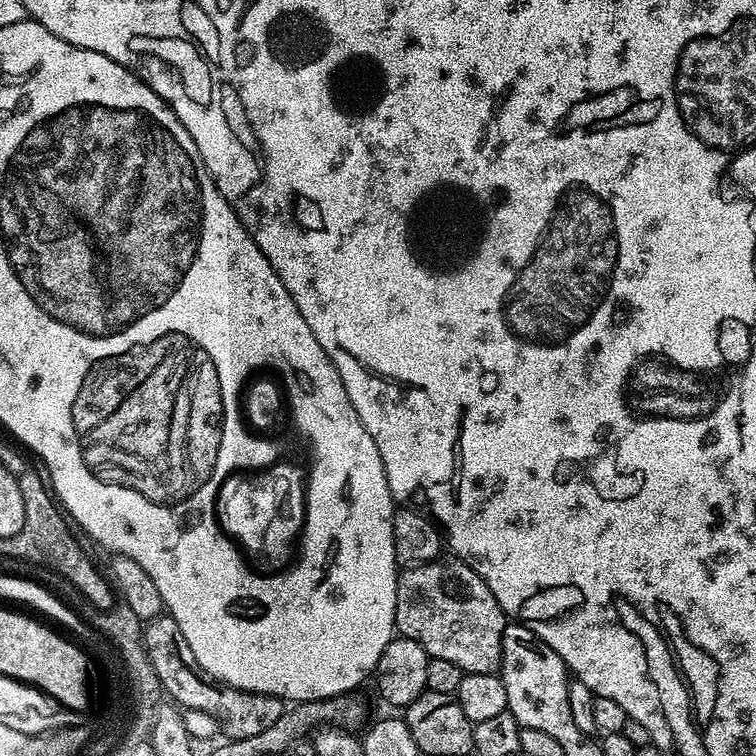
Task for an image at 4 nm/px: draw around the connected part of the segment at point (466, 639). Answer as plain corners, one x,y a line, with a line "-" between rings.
435,558
424,564
413,564
397,575
395,631
421,644
431,659
446,658
446,662
454,662
454,666
461,668
465,674
499,673
502,658
500,643
506,623
504,611
498,606
484,577
478,575
471,564
466,564
459,558
444,559

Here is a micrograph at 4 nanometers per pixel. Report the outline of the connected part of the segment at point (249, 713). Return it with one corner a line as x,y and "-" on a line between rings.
167,614
155,616
143,625
144,648
148,652
149,662
160,679
163,691
177,700
175,703
188,712
206,714
209,721
220,723
229,741
254,738
254,734
262,734
262,730
270,730
278,718
286,711
285,701
279,696
247,692
235,688
222,680
214,680
202,666
198,666
198,658
194,658
194,650
186,642
182,630
178,630
178,622

